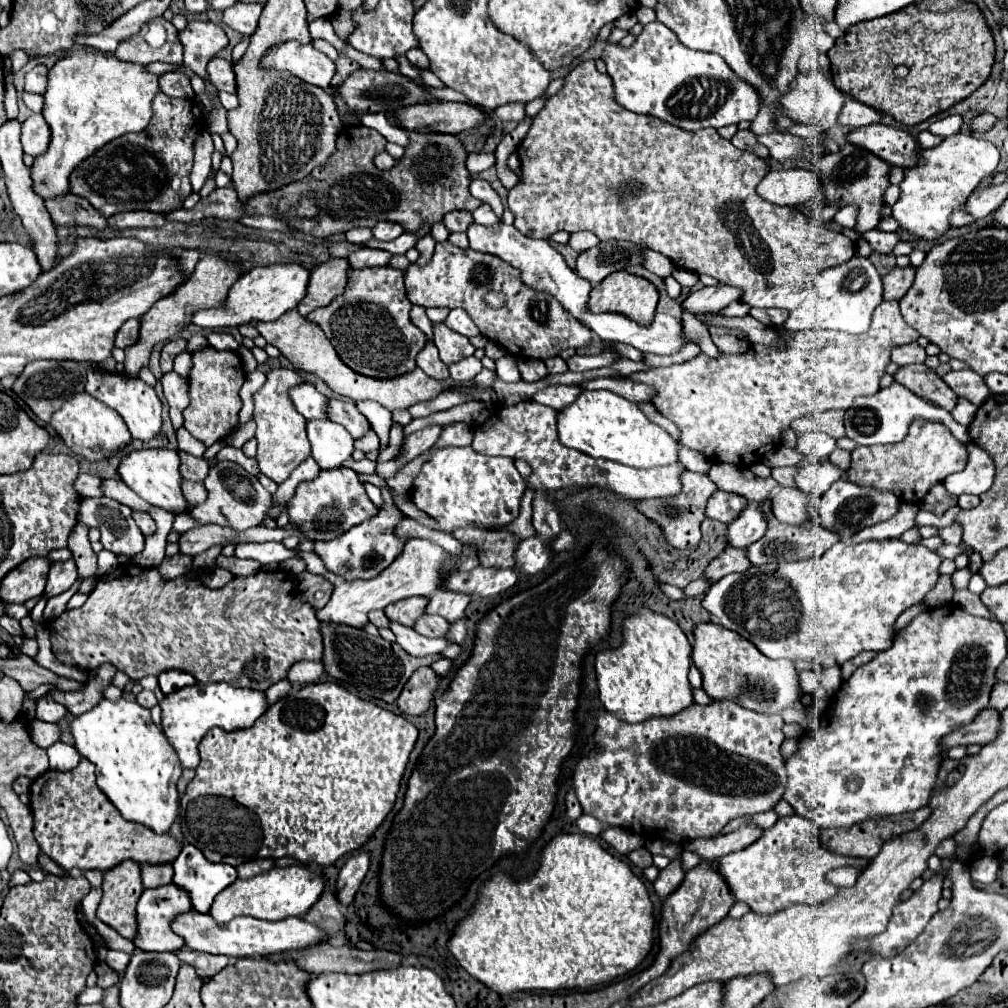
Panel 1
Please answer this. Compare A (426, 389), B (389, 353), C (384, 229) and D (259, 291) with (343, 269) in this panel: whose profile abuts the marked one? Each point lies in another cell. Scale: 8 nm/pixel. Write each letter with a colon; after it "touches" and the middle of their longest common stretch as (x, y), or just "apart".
A: touches (300, 312)
B: touches (335, 297)
C: apart
D: touches (306, 289)

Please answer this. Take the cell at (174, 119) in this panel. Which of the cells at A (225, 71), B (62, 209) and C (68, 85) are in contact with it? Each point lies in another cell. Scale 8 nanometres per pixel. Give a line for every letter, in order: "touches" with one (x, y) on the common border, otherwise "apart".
A: apart
B: touches (90, 203)
C: touches (113, 139)

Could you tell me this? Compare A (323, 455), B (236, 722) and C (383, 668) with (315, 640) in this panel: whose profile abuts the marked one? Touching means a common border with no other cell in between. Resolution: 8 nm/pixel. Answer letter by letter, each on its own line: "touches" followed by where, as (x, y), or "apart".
A: apart
B: touches (232, 684)
C: touches (321, 640)

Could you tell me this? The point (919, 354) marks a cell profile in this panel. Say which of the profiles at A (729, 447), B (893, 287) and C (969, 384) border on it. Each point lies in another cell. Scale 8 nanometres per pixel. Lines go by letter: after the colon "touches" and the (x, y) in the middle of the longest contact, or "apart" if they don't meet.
A: touches (898, 346)
B: apart
C: apart

